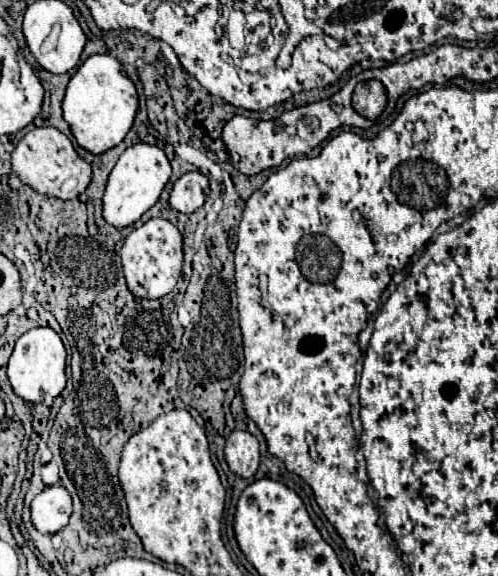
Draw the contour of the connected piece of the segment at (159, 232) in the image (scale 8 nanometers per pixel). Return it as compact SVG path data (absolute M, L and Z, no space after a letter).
M149 219L141 227L133 229L121 249L123 273L129 291L139 299L161 299L171 293L181 277L183 267L183 237L177 227L167 219Z

